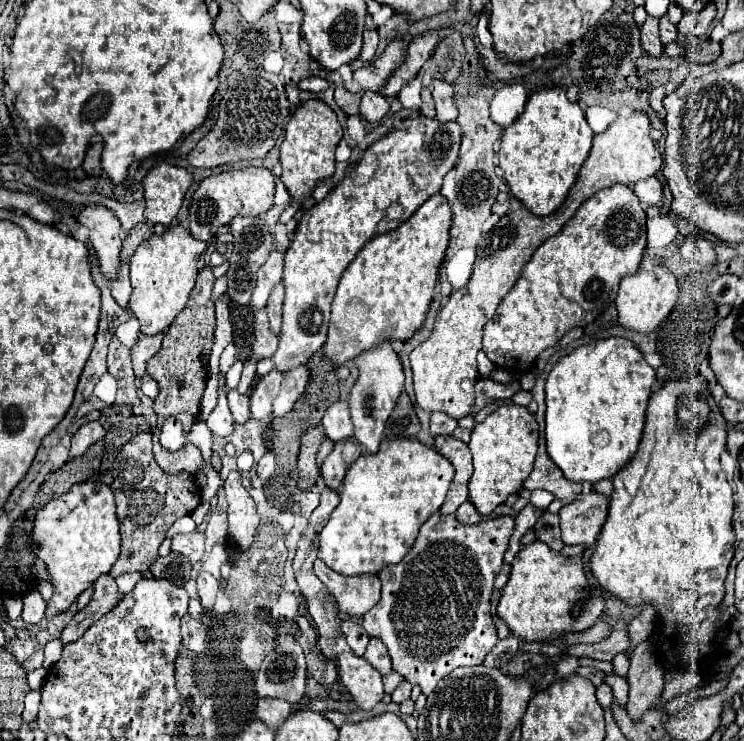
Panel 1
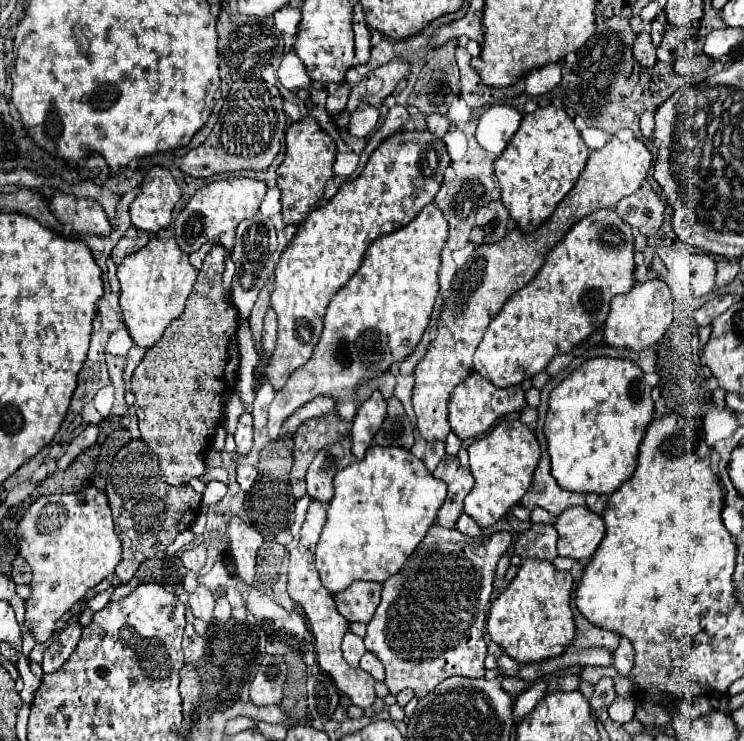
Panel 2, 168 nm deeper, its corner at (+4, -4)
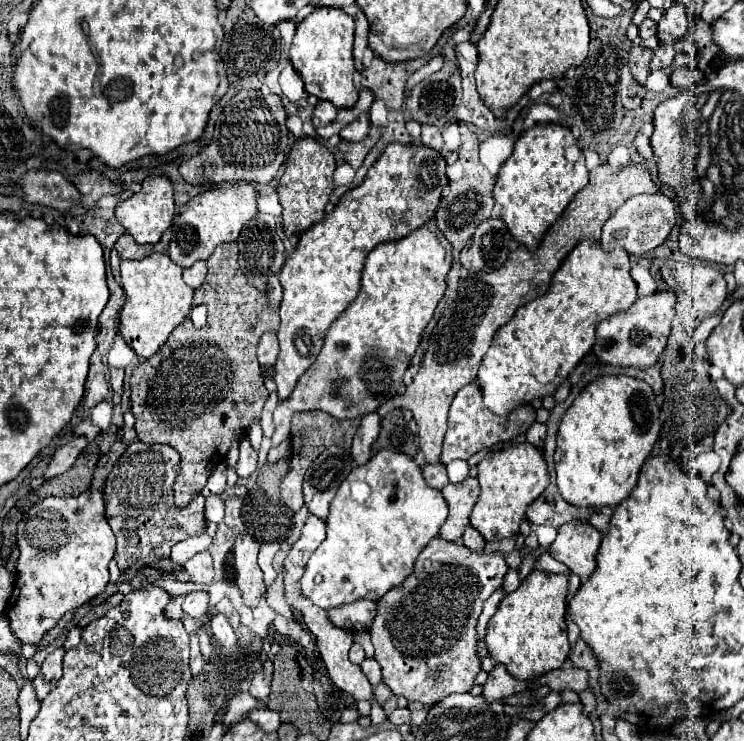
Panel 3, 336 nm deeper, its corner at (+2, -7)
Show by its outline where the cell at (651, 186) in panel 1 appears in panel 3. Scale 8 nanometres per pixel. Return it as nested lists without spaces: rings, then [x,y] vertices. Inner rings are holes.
[[[654,193],[654,195],[636,195],[628,199],[602,227],[602,237],[600,245],[604,251],[612,251],[616,247],[622,247],[628,255],[642,257],[644,253],[656,249],[666,241],[670,235],[672,227],[676,223],[676,207],[674,201],[664,195],[664,193]]]

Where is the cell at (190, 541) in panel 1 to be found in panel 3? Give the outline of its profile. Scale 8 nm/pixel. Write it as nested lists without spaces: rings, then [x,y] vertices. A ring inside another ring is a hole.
[[[202,551],[202,553],[196,553],[186,565],[184,569],[190,573],[192,581],[194,583],[212,583],[214,579],[214,567],[212,567],[212,555],[208,551]]]

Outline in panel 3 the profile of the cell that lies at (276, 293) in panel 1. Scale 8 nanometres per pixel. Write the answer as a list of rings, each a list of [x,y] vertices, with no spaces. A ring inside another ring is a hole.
[[[264,333],[258,345],[258,363],[262,367],[272,367],[278,357],[278,339],[276,333]]]

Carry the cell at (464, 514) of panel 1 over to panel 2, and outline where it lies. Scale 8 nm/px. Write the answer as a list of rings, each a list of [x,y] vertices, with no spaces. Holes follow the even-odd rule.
[[[460,514],[458,522],[456,522],[456,530],[460,530],[462,534],[468,534],[468,536],[474,536],[474,538],[480,536],[480,526],[468,514]]]

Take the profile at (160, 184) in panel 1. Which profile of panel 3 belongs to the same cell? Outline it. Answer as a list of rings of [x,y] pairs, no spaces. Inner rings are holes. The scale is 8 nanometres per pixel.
[[[148,177],[142,183],[140,193],[124,199],[116,205],[114,215],[118,223],[134,237],[136,243],[158,243],[162,233],[170,229],[174,219],[174,197],[172,197],[172,183],[166,177]]]

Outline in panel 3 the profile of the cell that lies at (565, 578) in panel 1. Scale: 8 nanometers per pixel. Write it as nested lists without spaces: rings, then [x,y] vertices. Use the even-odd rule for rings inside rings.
[[[532,571],[520,587],[506,595],[488,623],[486,649],[488,655],[504,665],[508,673],[520,681],[528,681],[548,671],[560,669],[568,659],[568,627],[566,627],[566,575],[548,575],[542,571]]]

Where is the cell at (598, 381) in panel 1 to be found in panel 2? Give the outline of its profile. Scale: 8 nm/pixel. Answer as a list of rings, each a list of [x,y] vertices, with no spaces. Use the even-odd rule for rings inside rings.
[[[596,356],[586,360],[578,370],[574,370],[566,380],[562,380],[548,400],[548,414],[544,424],[544,434],[548,440],[548,452],[552,458],[552,476],[564,490],[572,492],[596,492],[610,494],[626,482],[636,468],[638,446],[644,438],[646,426],[652,420],[654,402],[650,398],[650,386],[642,380],[642,370],[636,362],[624,358],[604,358]]]

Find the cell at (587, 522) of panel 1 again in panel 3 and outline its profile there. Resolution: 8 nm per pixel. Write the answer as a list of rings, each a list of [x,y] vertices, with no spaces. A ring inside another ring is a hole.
[[[568,523],[558,529],[558,537],[548,553],[580,579],[588,579],[596,569],[600,541],[602,535],[590,523]]]

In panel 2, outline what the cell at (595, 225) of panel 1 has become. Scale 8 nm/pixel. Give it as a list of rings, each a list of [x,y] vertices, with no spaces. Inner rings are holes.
[[[600,208],[580,222],[576,222],[568,234],[548,252],[538,274],[520,290],[516,290],[500,314],[492,318],[486,334],[474,354],[474,370],[488,378],[494,386],[506,388],[520,384],[526,378],[542,372],[552,356],[570,352],[576,344],[592,334],[594,328],[604,326],[610,300],[616,294],[624,294],[634,286],[634,236],[630,224],[626,224],[616,208]]]

